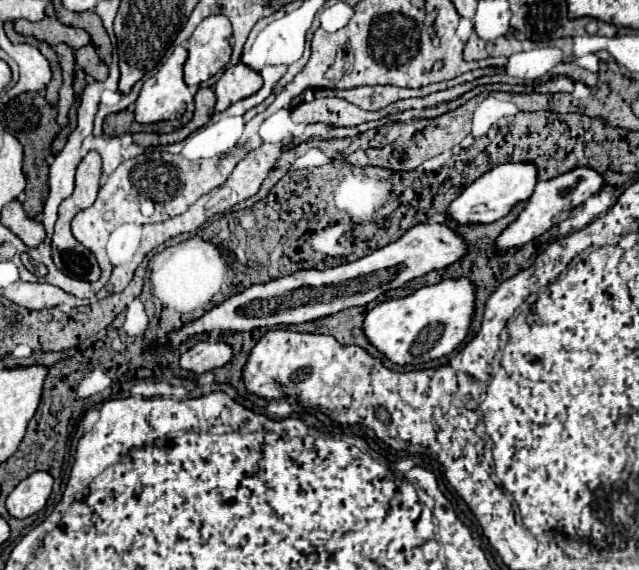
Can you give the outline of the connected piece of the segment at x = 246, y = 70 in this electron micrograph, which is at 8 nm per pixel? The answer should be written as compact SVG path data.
M239 62L237 66L227 68L215 86L215 96L217 96L215 110L217 112L227 110L233 102L249 98L255 92L259 92L261 86L263 86L261 74L257 74L249 66Z

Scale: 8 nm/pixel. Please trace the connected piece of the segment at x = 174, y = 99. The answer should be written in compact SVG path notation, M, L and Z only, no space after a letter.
M177 46L175 52L171 54L171 58L157 72L157 76L145 80L141 94L135 102L135 120L139 124L153 124L153 122L161 122L161 120L177 120L177 118L183 116L187 106L193 102L193 94L183 80L185 60L187 60L187 50L183 46Z

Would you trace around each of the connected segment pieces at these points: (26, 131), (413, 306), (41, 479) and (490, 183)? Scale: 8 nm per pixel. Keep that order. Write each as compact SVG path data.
M27 92L21 94L17 98L13 98L9 104L5 104L3 112L1 112L1 120L3 126L23 144L25 148L25 164L23 164L23 172L27 176L27 188L25 188L25 210L31 218L37 218L43 212L43 204L47 200L49 194L49 164L47 164L47 152L49 146L53 142L53 138L59 132L59 124L57 124L57 110L45 100L43 94L39 92Z
M467 278L423 286L407 298L387 300L367 312L363 334L393 364L415 366L451 354L465 338L475 308L475 286Z
M35 472L29 478L21 480L17 488L7 496L5 508L13 518L27 518L35 512L39 512L49 496L51 496L53 478L47 472Z
M531 162L521 164L501 164L491 172L479 176L471 186L467 186L447 208L445 216L455 220L461 226L471 224L491 224L503 218L517 202L525 202L537 184L537 168Z

